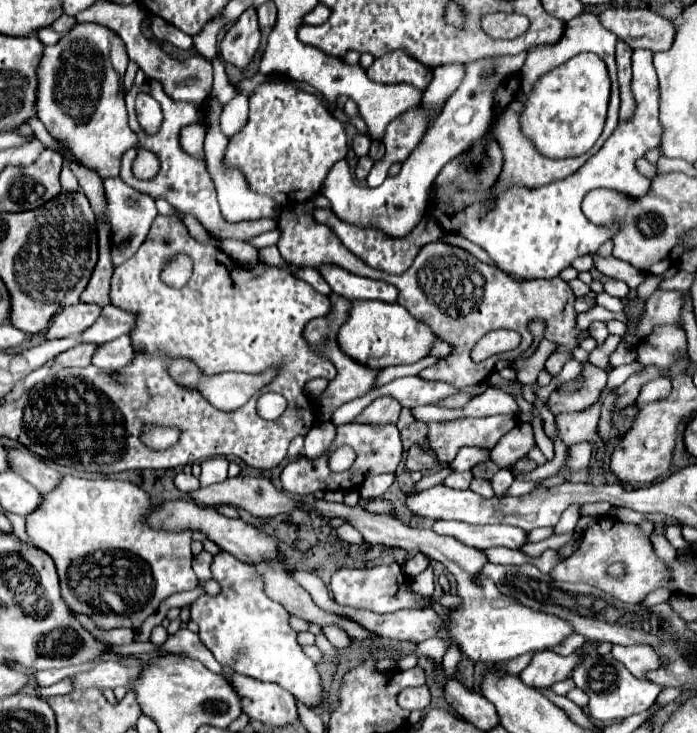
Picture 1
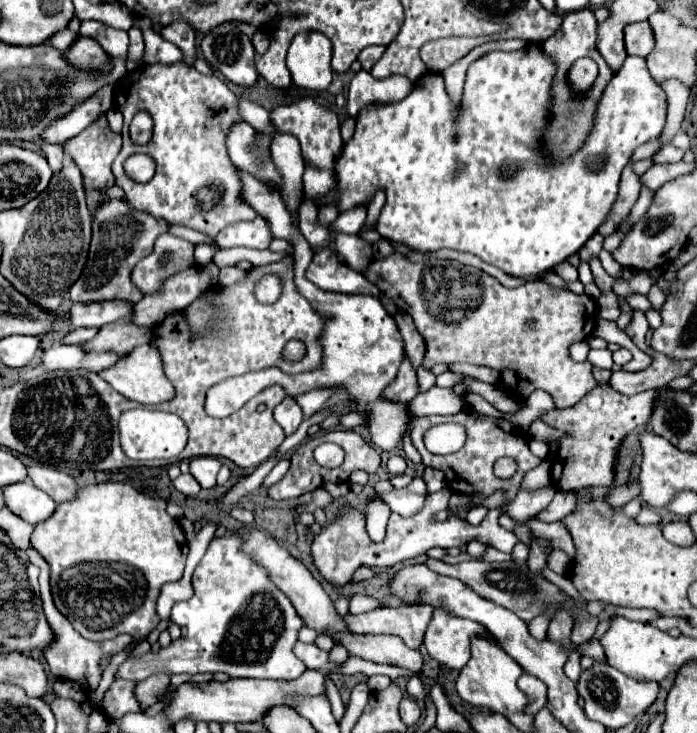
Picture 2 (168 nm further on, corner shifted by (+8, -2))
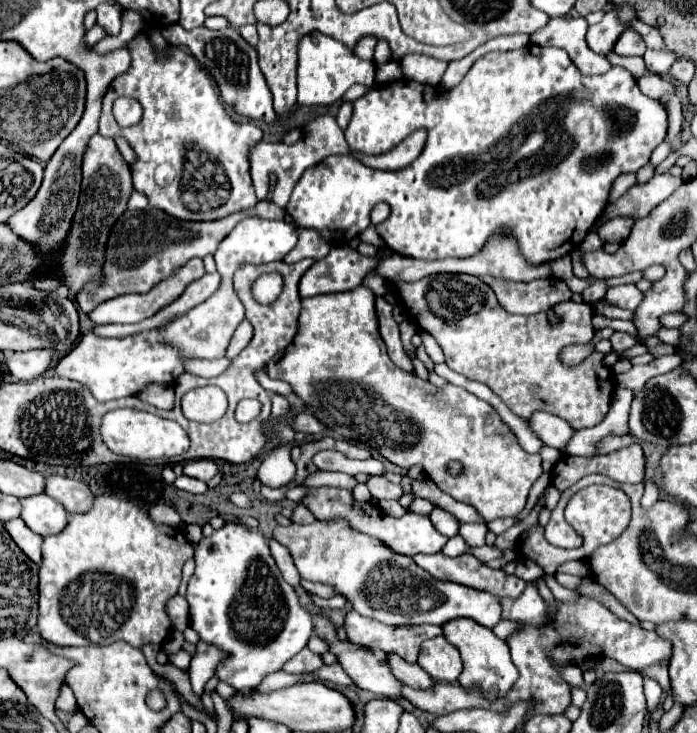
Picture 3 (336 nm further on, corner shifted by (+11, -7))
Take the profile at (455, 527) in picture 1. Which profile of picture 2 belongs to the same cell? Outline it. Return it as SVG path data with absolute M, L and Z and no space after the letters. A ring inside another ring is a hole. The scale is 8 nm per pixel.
M443 488L435 494L427 494L423 510L417 512L415 516L409 516L409 518L403 518L403 516L393 512L391 518L389 518L389 526L387 526L387 538L381 544L375 544L369 538L369 534L365 530L365 514L357 508L347 508L341 516L335 518L335 522L327 524L317 534L317 538L311 546L311 558L313 558L315 568L333 586L343 586L351 580L353 572L363 564L365 566L395 566L403 560L411 560L415 556L427 554L427 550L435 548L435 546L461 548L467 542L471 542L473 538L477 538L483 544L495 546L497 550L501 550L505 554L509 554L513 550L513 546L519 542L519 538L497 524L495 510L489 510L479 526L471 526L471 524L467 524L465 520L459 520L459 518L437 520L436 514L447 508L451 494L453 492L447 490L447 488Z

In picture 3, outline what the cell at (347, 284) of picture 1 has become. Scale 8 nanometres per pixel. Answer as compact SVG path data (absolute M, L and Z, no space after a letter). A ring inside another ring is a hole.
M332 245L330 253L300 279L300 297L352 291L362 283L370 267L374 267L374 259L352 251L348 245Z

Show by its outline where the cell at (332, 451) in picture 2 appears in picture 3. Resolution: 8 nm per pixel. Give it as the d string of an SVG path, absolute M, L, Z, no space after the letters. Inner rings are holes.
M320 451L312 459L318 469L329 472L342 472L352 477L359 473L380 475L384 471L378 459L356 460L344 457L338 451Z

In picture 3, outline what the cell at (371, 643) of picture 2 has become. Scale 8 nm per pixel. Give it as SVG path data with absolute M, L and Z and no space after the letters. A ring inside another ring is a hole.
M390 653L386 657L392 673L396 673L396 679L402 681L404 685L414 689L428 689L434 685L432 677L418 663L408 663L402 657L396 657L396 653Z

